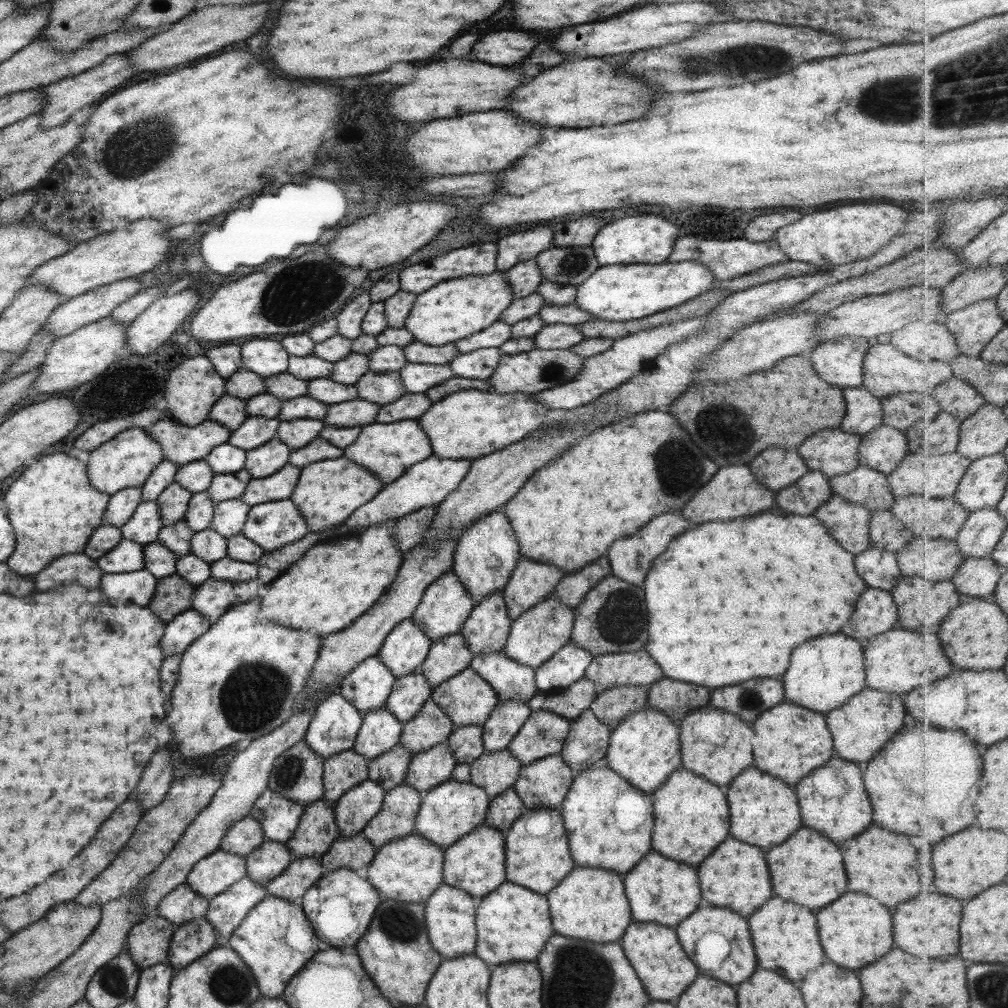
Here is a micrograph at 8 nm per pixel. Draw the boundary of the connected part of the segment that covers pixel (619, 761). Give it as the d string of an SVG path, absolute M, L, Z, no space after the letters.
M645 706L625 715L612 729L605 761L615 774L632 787L649 794L651 790L659 788L671 772L681 767L680 758L679 731L673 719L669 719L653 707Z

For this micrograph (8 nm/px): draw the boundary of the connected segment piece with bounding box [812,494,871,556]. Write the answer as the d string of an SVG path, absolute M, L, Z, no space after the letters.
M831 495L812 513L843 550L853 556L869 549L869 509Z

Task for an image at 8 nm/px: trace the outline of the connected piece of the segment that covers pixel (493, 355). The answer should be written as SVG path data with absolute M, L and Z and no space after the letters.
M478 348L473 352L458 354L449 364L449 368L459 378L485 380L493 374L500 356L499 348Z

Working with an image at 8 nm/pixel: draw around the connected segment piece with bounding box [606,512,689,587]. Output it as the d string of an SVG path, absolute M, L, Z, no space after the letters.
M679 512L661 513L645 524L645 530L641 528L637 534L633 534L625 540L615 540L609 546L606 556L610 565L611 576L619 578L632 586L639 587L639 584L645 578L645 574L647 574L647 570L649 570L649 566L651 566L651 560L667 548L669 540L673 540L677 534L683 534L687 526L689 524L683 520L683 516Z

